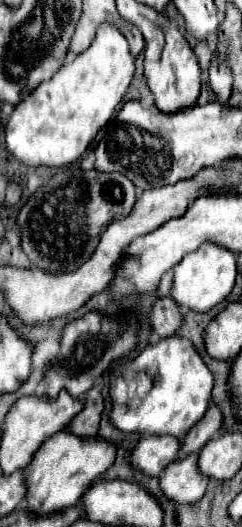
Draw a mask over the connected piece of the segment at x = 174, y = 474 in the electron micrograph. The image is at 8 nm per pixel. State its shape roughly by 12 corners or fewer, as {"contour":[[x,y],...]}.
{"contour":[[198,454],[172,462],[160,476],[162,492],[180,504],[198,502],[208,478]]}

